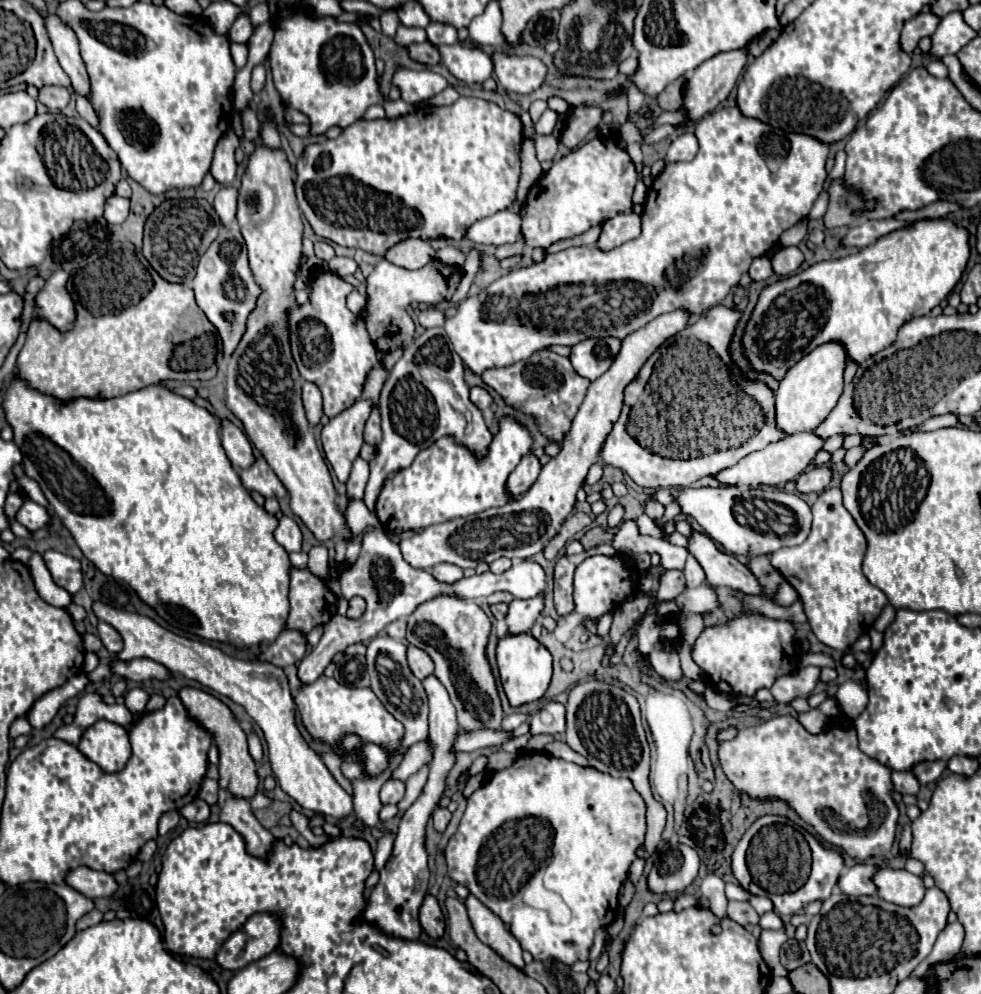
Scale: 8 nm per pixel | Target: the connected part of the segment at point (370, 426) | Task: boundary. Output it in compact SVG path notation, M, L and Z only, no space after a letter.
M374 404L364 428L364 442L370 446L378 446L382 442L382 428L380 428L380 410Z

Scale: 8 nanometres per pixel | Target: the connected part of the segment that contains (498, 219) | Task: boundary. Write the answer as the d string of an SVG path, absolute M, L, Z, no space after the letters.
M500 210L468 228L468 238L474 244L514 244L520 238L520 216L512 210Z

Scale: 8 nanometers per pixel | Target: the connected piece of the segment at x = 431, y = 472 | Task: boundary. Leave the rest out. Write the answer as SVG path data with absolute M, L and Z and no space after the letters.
M510 418L500 422L500 432L494 436L490 452L482 462L474 460L474 456L466 448L460 448L452 438L440 438L432 448L420 452L410 468L396 472L384 482L376 504L382 526L392 532L422 530L438 522L464 518L512 502L514 498L504 492L504 480L520 458L530 452L530 444L530 434Z

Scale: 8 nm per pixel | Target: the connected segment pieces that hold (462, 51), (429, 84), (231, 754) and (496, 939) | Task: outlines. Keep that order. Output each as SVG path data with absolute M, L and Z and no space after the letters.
M440 44L436 48L442 56L442 64L462 82L482 84L486 78L492 76L494 64L490 56L484 54L480 48L466 48L462 44Z
M396 70L394 74L394 84L400 88L402 92L402 100L408 104L420 104L422 100L432 98L434 94L442 92L448 82L432 72L432 70Z
M182 688L180 698L182 698L184 706L188 708L188 714L192 718L196 718L204 728L208 728L214 734L214 740L220 748L220 764L218 764L218 768L220 768L220 780L218 780L220 788L228 790L234 798L242 798L242 800L254 798L254 794L258 792L258 784L260 784L258 774L256 774L256 762L248 754L246 734L240 728L240 724L234 720L228 706L222 704L212 694L206 694L206 692L194 690L194 688Z
M468 894L464 904L466 904L466 910L468 910L476 936L484 944L488 944L492 950L496 950L504 960L508 960L516 968L524 968L522 948L520 948L518 940L508 932L504 922L472 894Z

